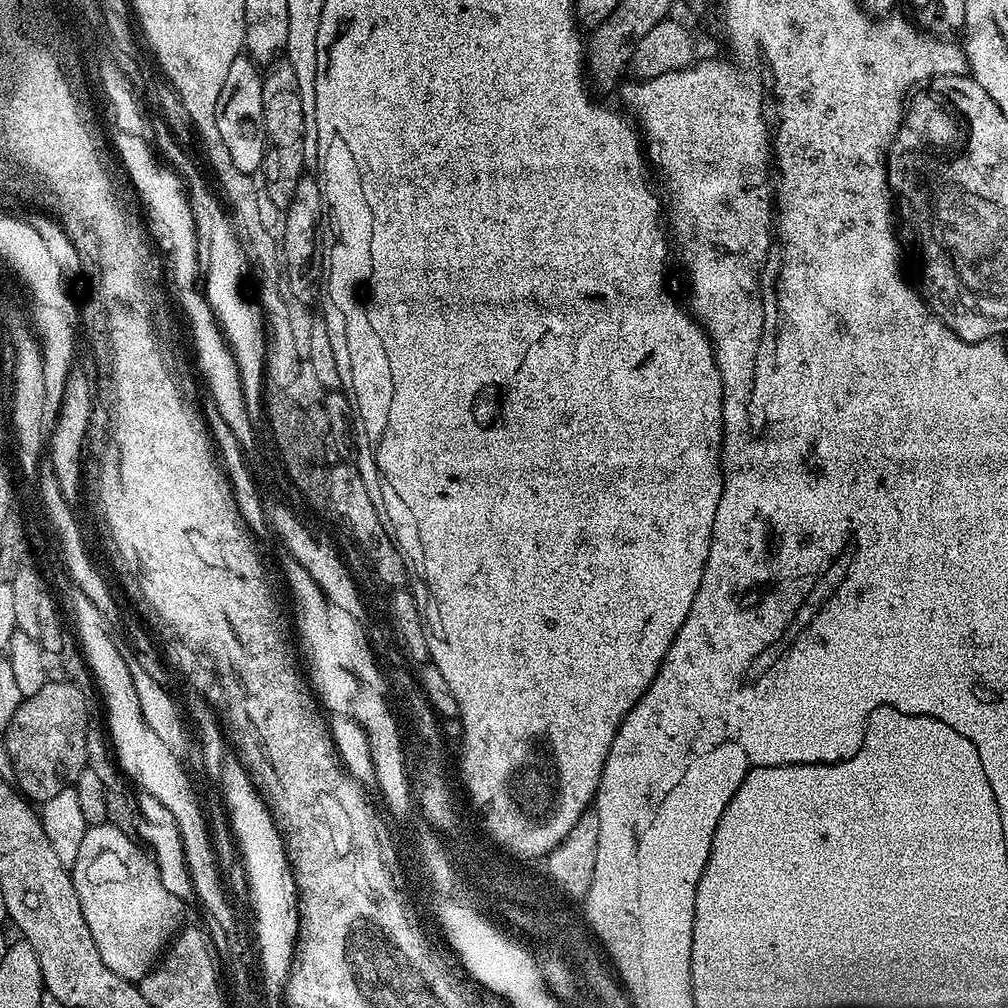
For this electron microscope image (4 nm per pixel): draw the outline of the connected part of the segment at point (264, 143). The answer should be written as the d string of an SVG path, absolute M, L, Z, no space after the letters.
M246 54L234 58L226 82L222 82L222 94L218 94L218 134L222 134L222 146L230 153L230 158L238 170L256 174L263 169L264 155L268 149L268 135L264 129L262 114L262 75L259 65Z

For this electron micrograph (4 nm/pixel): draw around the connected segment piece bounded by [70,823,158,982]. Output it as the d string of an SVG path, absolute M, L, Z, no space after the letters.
M94 824L86 830L78 858L70 866L74 890L78 894L78 906L82 906L82 918L86 918L86 926L90 926L90 938L94 938L98 954L102 954L102 962L106 962L106 966L110 966L118 978L133 982L140 981L158 963L157 960L148 962L144 952L140 952L140 855L144 851L137 841L122 834L122 830L113 824Z

